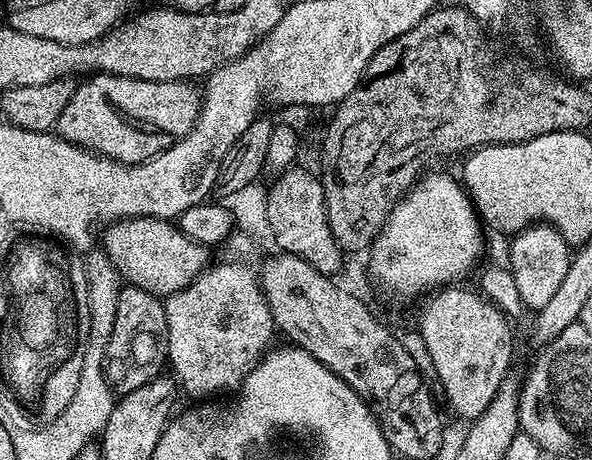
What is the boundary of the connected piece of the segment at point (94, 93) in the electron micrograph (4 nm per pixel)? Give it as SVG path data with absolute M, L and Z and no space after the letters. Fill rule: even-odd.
M96 74L80 81L73 92L73 100L65 104L65 112L61 112L57 133L60 138L75 146L82 146L95 153L111 158L114 162L144 162L154 154L168 150L179 138L183 138L195 127L199 119L201 90L194 81L154 82L153 80L137 80L116 74Z

